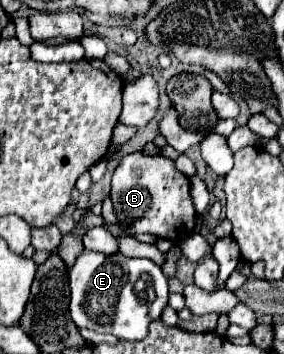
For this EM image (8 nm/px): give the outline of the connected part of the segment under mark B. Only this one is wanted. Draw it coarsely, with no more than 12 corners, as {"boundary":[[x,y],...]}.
{"boundary":[[123,157],[111,199],[127,237],[195,231],[191,181],[169,157]]}

